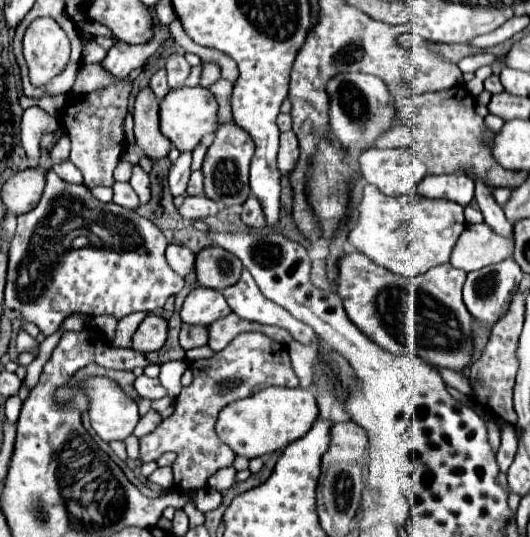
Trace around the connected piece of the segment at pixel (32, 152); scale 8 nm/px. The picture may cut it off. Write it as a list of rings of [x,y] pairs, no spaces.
[[[39,107],[25,109],[23,123],[21,123],[21,143],[23,143],[23,149],[25,149],[31,165],[39,163],[39,139],[41,139],[41,135],[45,131],[55,131],[55,129],[59,129],[57,117],[47,115]]]

